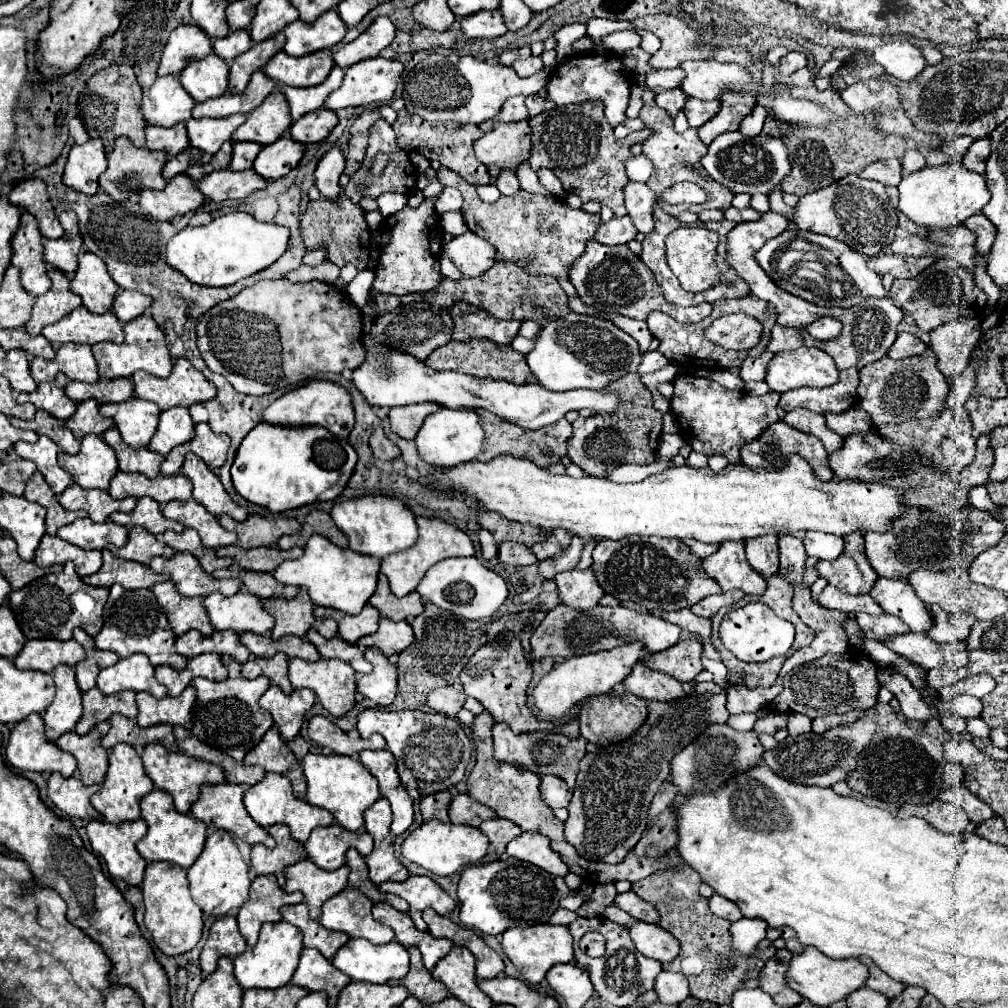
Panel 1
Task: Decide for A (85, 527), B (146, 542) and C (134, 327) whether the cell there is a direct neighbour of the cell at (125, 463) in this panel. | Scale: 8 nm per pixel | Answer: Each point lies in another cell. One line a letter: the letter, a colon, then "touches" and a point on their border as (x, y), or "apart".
A: apart
B: apart
C: apart

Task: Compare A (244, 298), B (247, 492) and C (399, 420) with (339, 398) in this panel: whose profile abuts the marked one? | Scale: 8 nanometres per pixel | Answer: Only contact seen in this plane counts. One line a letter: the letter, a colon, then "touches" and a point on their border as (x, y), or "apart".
A: touches (309, 380)
B: touches (306, 426)
C: apart

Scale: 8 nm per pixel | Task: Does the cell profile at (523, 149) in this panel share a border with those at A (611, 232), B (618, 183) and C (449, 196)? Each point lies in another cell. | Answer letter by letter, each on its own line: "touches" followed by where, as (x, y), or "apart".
A: apart
B: touches (531, 139)
C: apart

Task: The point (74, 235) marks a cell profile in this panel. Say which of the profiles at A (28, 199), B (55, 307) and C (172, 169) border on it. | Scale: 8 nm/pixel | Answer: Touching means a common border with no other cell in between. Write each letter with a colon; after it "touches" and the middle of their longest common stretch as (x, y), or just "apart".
A: touches (62, 229)
B: touches (60, 269)
C: apart

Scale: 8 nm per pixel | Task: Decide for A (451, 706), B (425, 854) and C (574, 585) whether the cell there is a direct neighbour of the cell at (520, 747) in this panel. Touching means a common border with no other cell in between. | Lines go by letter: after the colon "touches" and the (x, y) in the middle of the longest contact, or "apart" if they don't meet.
A: apart
B: apart
C: apart

